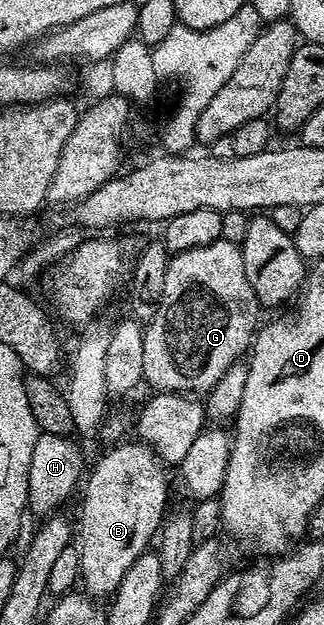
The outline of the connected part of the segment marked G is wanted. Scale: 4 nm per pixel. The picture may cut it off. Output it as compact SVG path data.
M219 239L211 242L207 246L199 246L198 248L176 253L170 259L169 265L167 266L167 282L163 286L161 305L157 308L155 318L148 321L147 327L145 328L145 342L143 344L144 383L146 385L150 384L153 390L160 390L162 393L207 394L227 374L227 370L231 370L231 366L238 363L244 357L241 355L245 351L246 353L250 351L253 337L259 327L257 311L259 311L257 295L247 278L247 270L243 270L243 254L236 243Z

